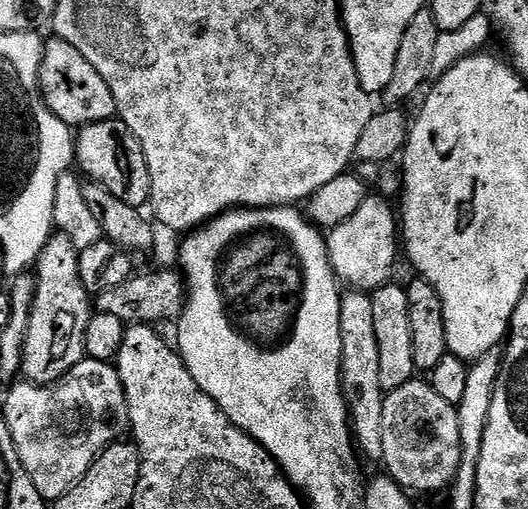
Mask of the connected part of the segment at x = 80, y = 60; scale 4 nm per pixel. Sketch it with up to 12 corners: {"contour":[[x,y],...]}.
{"contour":[[57,39],[45,42],[38,84],[66,125],[115,120],[100,71]]}

